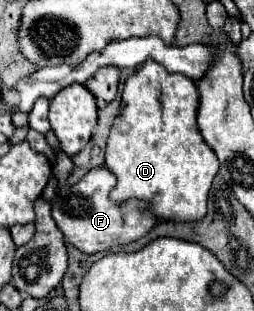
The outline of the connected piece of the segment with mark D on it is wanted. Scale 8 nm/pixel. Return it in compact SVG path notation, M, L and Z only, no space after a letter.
M146 59L140 71L128 77L122 91L122 105L110 127L106 143L106 167L116 175L118 183L110 193L112 203L144 201L146 209L160 221L198 221L206 215L208 191L218 173L218 159L202 139L196 127L198 91L194 81L182 73L170 73L154 59Z

